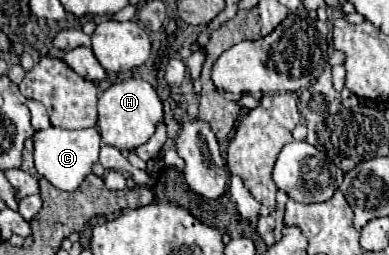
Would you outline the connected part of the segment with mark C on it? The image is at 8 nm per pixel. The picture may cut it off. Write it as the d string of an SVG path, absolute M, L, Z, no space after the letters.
M48 127L34 133L34 163L36 171L46 177L56 189L74 191L80 187L84 177L92 171L92 165L98 161L100 135L96 129L78 129L68 131L62 127Z

